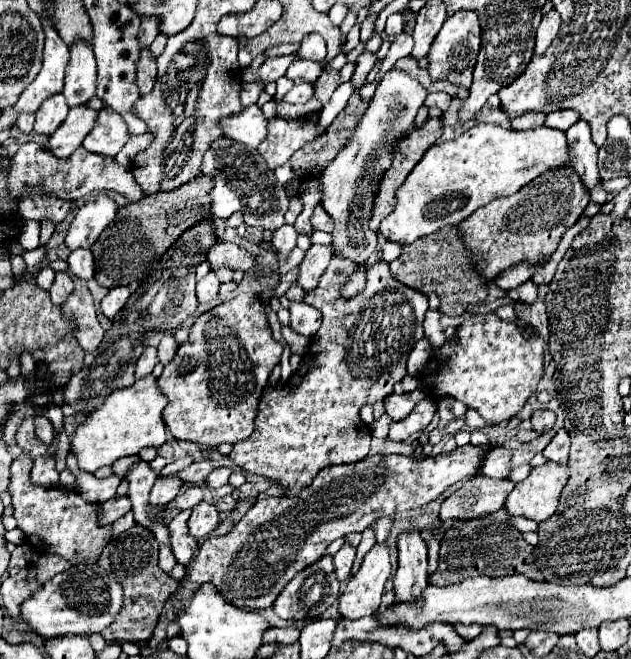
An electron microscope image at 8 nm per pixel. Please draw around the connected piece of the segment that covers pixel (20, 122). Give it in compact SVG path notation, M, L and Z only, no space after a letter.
M23 113L11 127L17 127L21 133L31 133L35 123L35 113Z

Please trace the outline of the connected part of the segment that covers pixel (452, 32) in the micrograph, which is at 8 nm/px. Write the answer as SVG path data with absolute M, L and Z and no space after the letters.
M457 11L451 15L439 35L435 37L431 45L431 53L427 55L429 59L429 73L435 79L447 79L453 81L459 87L471 87L473 83L473 67L477 63L477 51L479 51L479 21L475 11Z

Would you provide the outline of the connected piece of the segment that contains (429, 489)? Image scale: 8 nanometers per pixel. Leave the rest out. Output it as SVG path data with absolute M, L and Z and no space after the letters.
M491 443L479 447L465 445L445 455L425 457L421 463L405 455L371 455L359 463L331 465L323 469L299 497L281 495L281 497L259 499L227 535L211 537L201 545L197 557L187 565L187 579L171 595L175 609L179 613L185 611L203 583L215 585L215 589L235 607L247 607L247 609L271 607L277 595L283 591L283 587L291 581L291 577L295 577L311 563L319 561L325 555L325 549L329 547L331 541L345 537L347 533L363 533L379 517L391 517L399 511L417 509L435 501L447 487L477 475L491 447L493 447Z

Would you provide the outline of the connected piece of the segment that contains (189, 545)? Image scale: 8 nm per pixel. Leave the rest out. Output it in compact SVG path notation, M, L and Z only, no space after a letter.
M189 511L179 513L171 523L169 523L169 533L171 533L171 547L179 563L187 565L197 549L197 541L187 533L187 519Z

